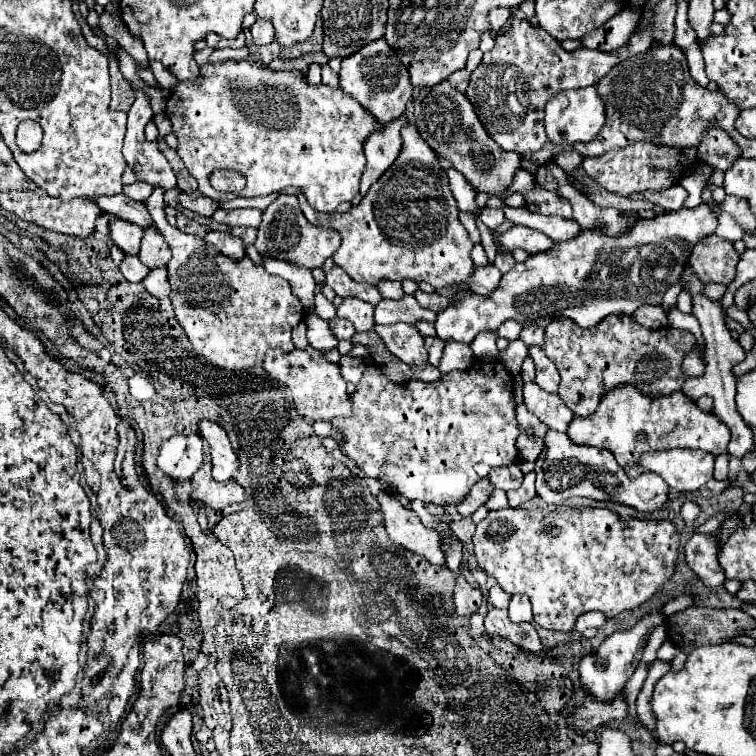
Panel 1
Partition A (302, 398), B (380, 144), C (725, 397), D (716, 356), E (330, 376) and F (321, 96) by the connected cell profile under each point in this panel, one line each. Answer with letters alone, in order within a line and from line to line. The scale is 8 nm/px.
A E
B
C D
F

